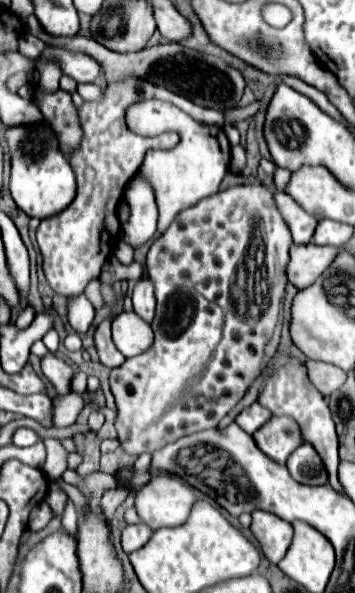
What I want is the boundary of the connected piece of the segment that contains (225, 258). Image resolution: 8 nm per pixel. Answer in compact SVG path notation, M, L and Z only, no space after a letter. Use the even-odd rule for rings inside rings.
M262 184L256 186L232 186L224 192L218 192L210 198L200 200L196 206L186 208L176 216L170 228L154 240L148 250L146 274L152 278L156 288L156 316L152 320L154 344L140 356L128 358L124 366L110 372L110 390L116 398L116 430L120 446L130 456L140 456L144 452L154 454L166 444L200 432L216 428L218 422L242 400L252 382L260 376L264 364L264 350L270 342L278 312L280 300L286 286L286 264L290 260L288 248L292 246L292 236L282 220L280 212L274 206L272 192ZM260 230L264 240L264 266L266 266L266 284L270 304L262 310L258 320L238 318L236 306L232 302L232 284L236 282L236 272L244 264L250 240L254 232Z

